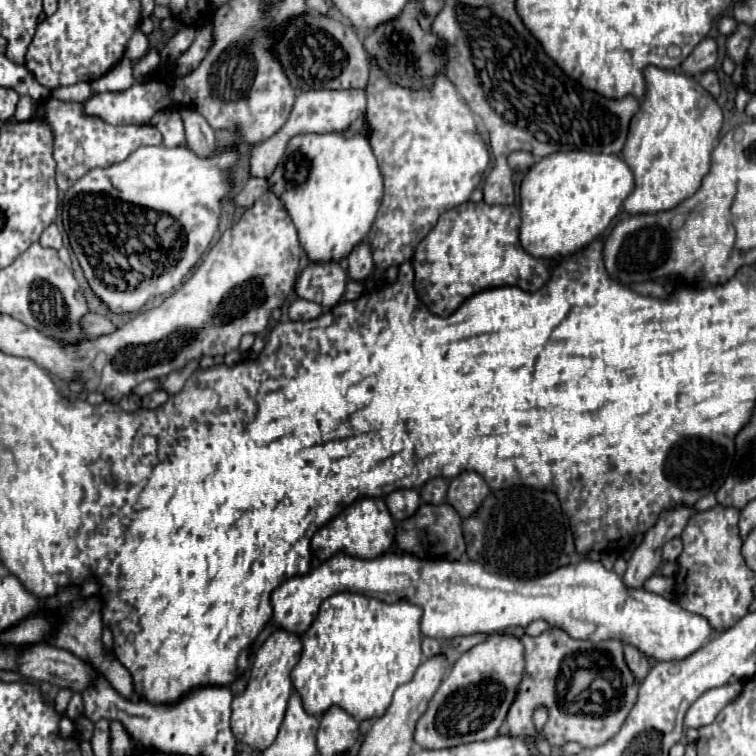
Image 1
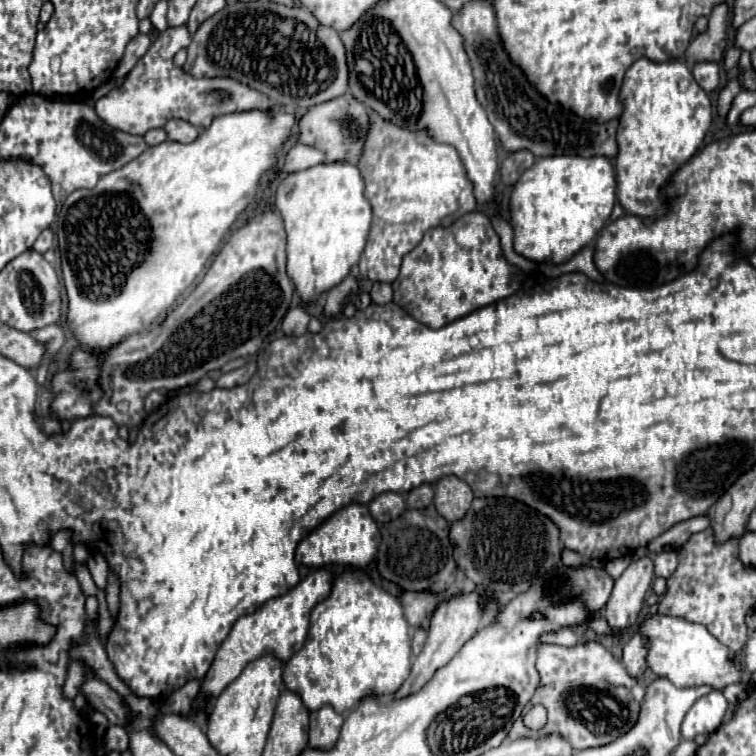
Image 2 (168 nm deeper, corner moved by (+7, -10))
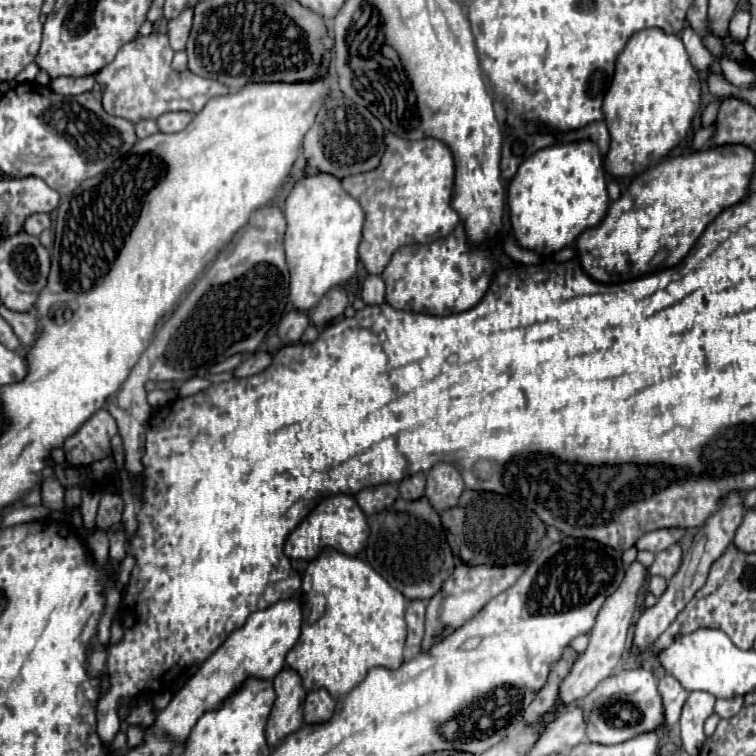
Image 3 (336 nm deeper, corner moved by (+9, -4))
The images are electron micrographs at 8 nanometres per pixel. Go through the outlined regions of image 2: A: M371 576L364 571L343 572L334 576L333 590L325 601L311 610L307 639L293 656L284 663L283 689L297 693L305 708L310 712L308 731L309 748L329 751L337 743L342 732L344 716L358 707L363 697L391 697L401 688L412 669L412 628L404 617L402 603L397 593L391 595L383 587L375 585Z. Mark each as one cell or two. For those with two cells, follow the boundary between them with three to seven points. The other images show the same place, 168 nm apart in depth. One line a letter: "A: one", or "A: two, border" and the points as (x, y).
A: two, border (310, 712), (328, 704), (334, 710), (344, 715)

